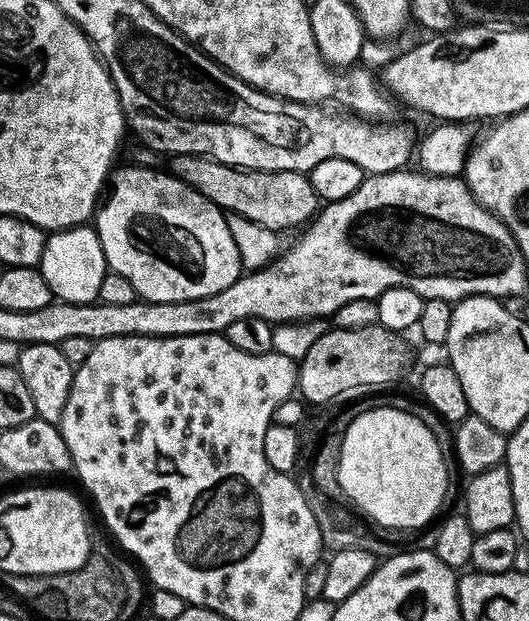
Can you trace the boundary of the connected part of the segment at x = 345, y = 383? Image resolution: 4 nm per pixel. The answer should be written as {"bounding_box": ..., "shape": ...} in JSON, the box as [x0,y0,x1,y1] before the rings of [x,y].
{"bounding_box":[298,323,411,405],"shape":[[[376,323],[367,328],[336,328],[323,331],[298,364],[298,387],[301,399],[307,405],[326,404],[353,388],[369,384],[390,386],[406,372],[410,364],[411,345],[399,333]]]}

